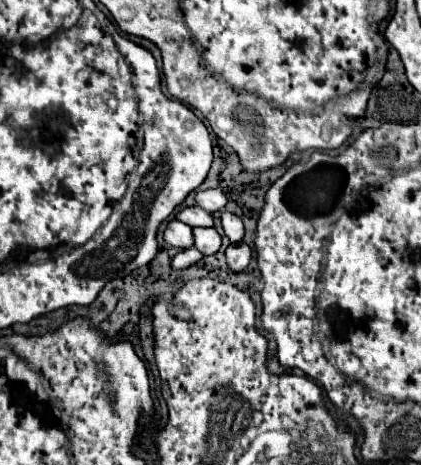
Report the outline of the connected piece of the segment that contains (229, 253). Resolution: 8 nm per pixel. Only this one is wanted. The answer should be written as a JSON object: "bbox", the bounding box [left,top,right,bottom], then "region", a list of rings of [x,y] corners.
{"bbox":[225,243,251,273],"region":[[[231,243],[225,251],[225,257],[227,257],[227,263],[229,267],[239,273],[243,269],[247,269],[249,261],[251,261],[251,247],[245,245],[245,243]]]}

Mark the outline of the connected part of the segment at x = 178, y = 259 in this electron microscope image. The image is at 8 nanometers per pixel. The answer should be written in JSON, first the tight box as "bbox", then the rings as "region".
{"bbox":[171,247,203,269],"region":[[[191,247],[191,249],[185,249],[185,251],[177,253],[175,259],[173,259],[173,263],[171,263],[171,267],[173,267],[173,269],[187,269],[187,267],[199,263],[201,259],[203,259],[203,253],[201,253],[199,249]]]}

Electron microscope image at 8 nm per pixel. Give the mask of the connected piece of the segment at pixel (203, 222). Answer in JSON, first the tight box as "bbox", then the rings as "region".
{"bbox":[177,207,215,227],"region":[[[185,207],[179,215],[177,215],[177,219],[179,221],[183,221],[183,223],[187,223],[189,227],[213,227],[215,223],[213,223],[213,217],[211,217],[211,213],[207,213],[205,209],[201,209],[201,207]]]}

